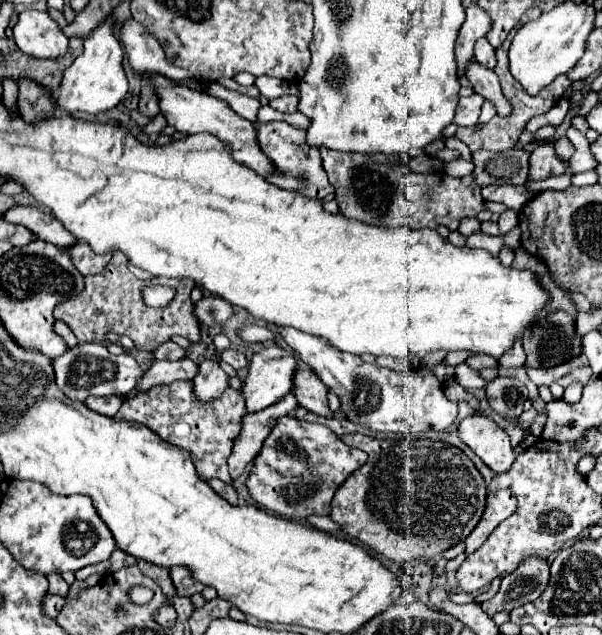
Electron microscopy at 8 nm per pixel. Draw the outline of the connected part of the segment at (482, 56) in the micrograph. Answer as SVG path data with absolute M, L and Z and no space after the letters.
M485 37L475 45L475 61L487 69L495 67L495 49L489 45L489 41L485 41Z

